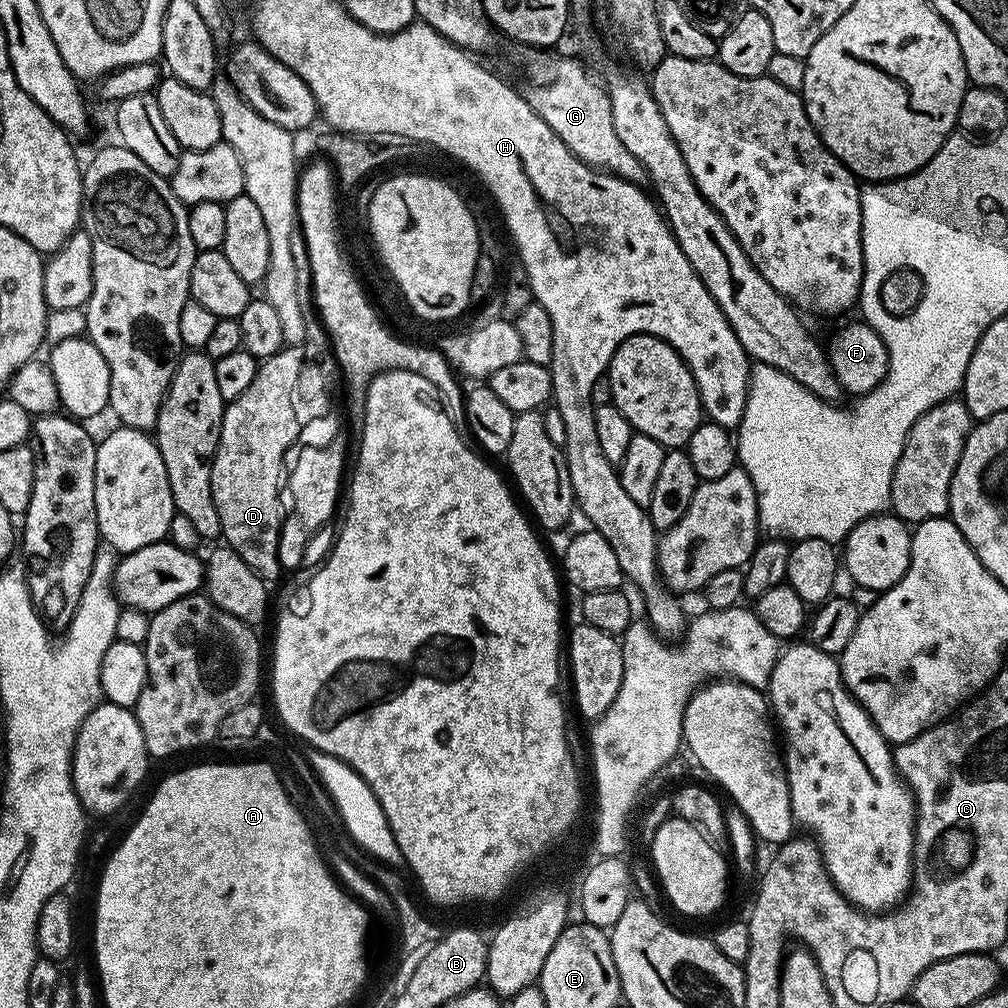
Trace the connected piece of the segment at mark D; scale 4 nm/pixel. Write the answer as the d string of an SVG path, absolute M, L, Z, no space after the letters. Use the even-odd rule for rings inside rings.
M285 346L257 367L254 382L224 409L220 441L212 463L212 493L218 506L220 536L265 582L282 575L279 540L282 527L280 489L285 475L284 456L296 443L301 425L294 416L289 391L306 361L305 349Z

